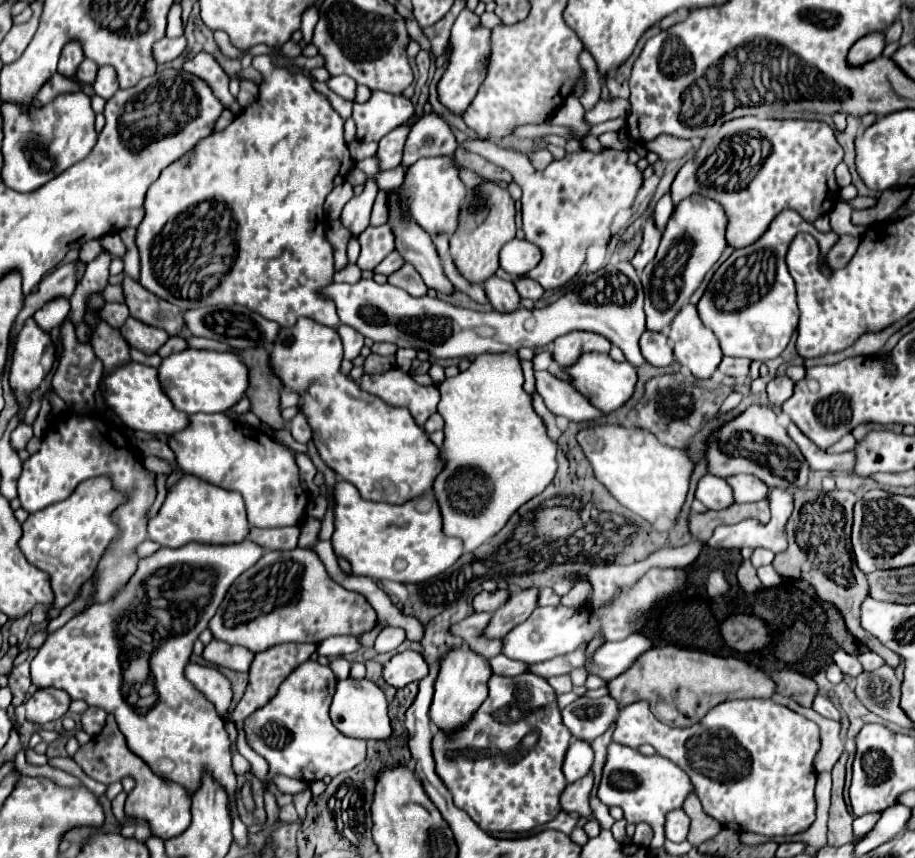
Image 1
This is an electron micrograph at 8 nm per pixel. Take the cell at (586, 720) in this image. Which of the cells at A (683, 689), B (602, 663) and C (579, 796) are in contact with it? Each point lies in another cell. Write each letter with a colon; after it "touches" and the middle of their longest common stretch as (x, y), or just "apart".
A: touches (615, 700)
B: apart
C: apart

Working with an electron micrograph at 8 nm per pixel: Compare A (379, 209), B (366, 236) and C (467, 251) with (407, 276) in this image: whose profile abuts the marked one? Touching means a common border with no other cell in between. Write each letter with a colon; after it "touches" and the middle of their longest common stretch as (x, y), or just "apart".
A: apart
B: apart
C: apart

